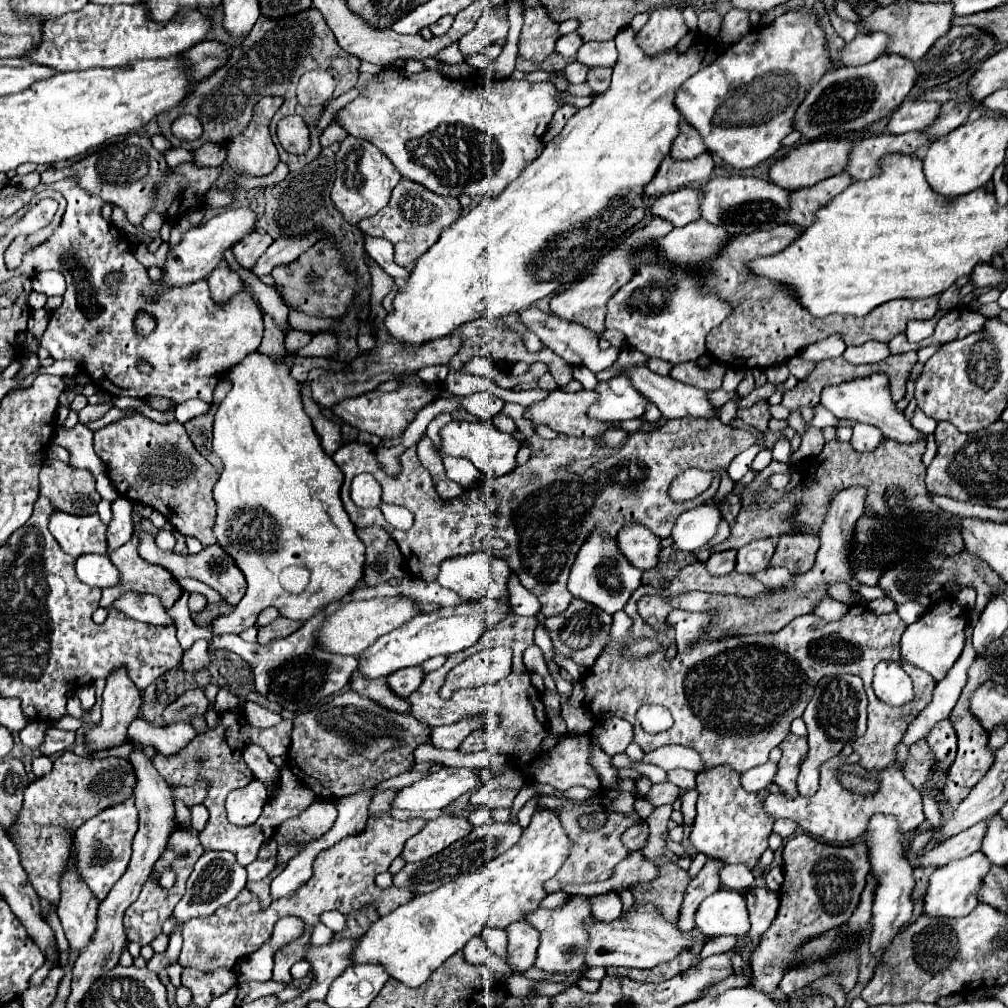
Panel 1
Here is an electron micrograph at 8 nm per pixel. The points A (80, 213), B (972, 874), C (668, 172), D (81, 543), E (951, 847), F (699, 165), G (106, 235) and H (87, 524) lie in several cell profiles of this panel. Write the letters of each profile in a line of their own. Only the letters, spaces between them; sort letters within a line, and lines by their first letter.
A G
B
C F
D H
E

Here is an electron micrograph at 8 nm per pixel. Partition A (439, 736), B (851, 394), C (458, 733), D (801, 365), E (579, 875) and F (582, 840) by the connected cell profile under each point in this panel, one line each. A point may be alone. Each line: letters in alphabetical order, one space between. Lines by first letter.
A C
B
D
E F

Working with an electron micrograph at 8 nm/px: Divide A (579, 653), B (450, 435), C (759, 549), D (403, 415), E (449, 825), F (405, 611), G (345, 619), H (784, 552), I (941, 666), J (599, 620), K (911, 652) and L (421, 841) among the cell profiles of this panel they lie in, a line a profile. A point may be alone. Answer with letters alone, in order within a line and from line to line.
A J
B
C
D
E L
F G
H
I K

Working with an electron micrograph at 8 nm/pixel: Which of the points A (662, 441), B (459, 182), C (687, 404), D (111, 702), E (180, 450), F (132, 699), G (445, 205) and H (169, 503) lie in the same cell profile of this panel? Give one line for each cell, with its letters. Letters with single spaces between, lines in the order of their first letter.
A
B
C
D F
E H
G

